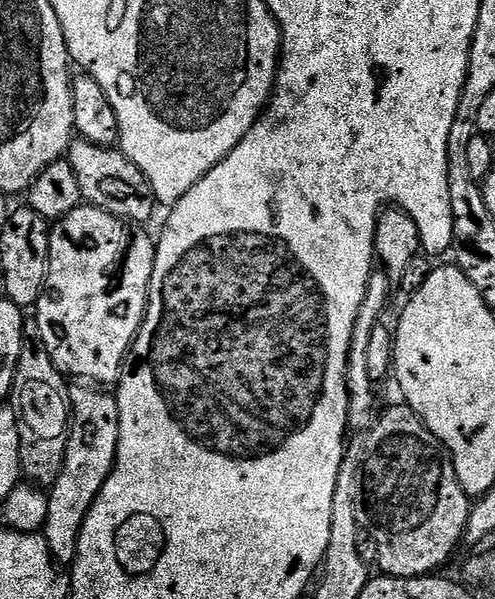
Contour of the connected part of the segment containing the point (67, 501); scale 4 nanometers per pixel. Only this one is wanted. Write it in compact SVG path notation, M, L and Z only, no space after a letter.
M76 385L68 389L71 429L67 435L62 474L48 491L49 511L43 531L51 555L63 566L70 565L75 559L80 526L112 472L120 436L120 412L114 395L93 386Z

